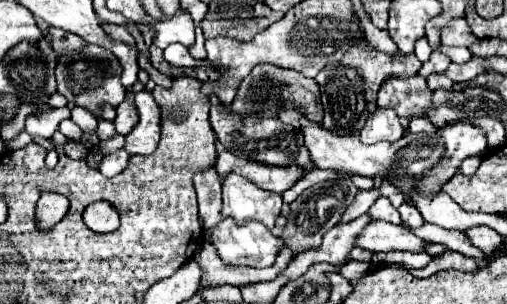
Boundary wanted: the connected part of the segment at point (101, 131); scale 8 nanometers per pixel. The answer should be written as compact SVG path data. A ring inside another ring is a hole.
M100 118L100 120L98 120L96 134L98 134L100 140L108 140L108 138L114 138L118 132L116 132L114 122L110 122L110 120L102 120L102 118Z

